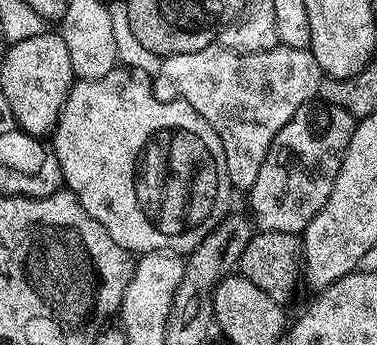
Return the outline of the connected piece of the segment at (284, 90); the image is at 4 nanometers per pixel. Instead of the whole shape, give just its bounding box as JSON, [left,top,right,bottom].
[160,44,322,192]

